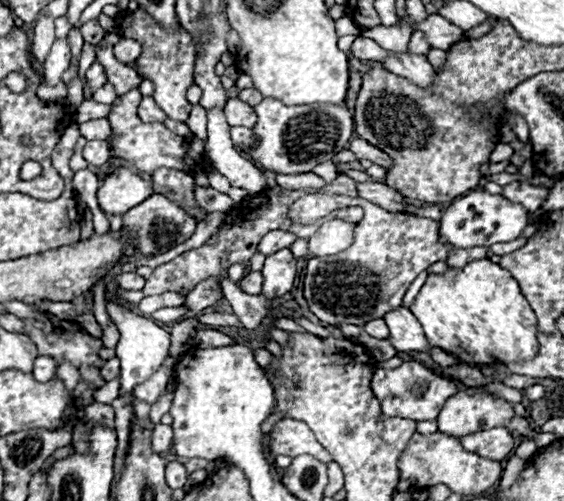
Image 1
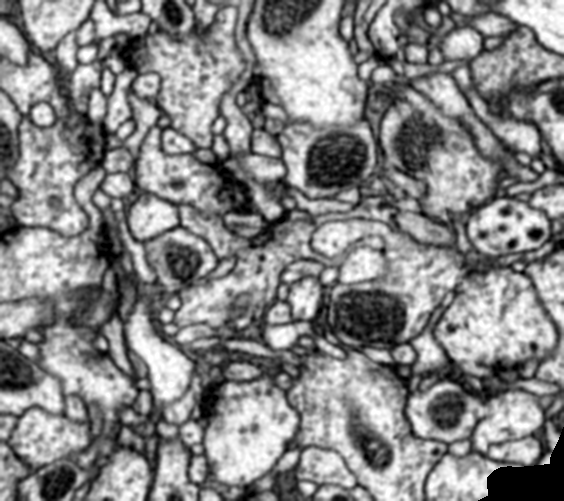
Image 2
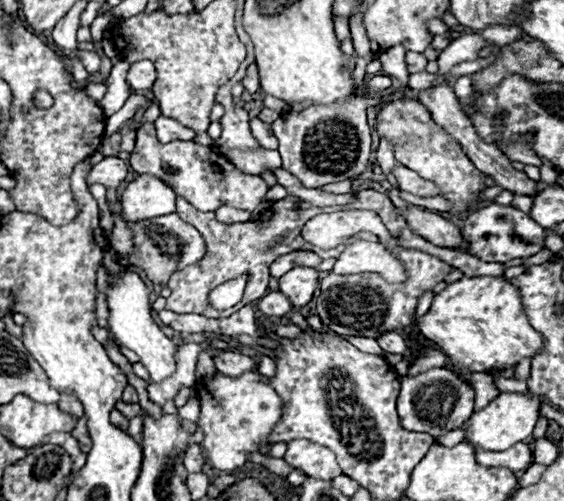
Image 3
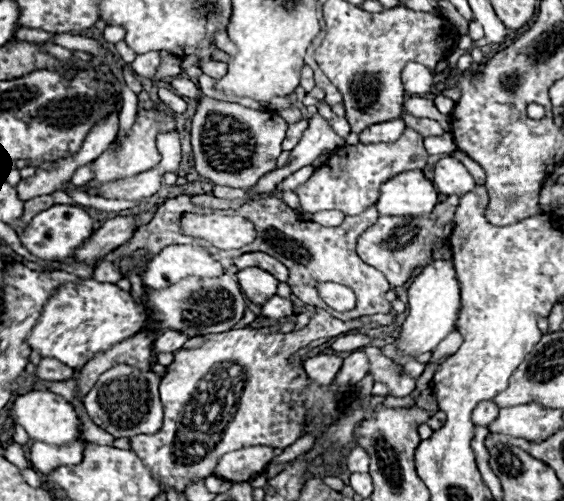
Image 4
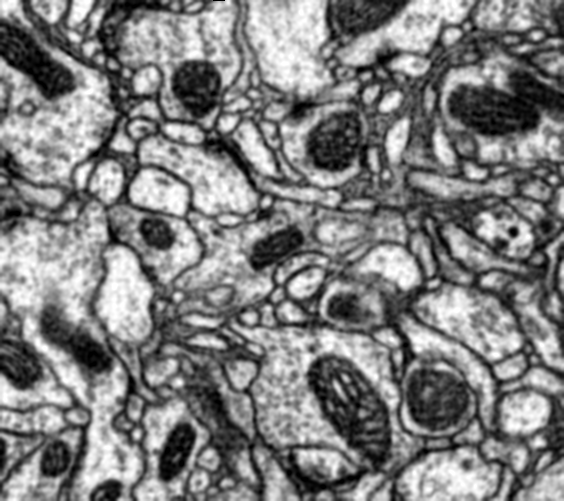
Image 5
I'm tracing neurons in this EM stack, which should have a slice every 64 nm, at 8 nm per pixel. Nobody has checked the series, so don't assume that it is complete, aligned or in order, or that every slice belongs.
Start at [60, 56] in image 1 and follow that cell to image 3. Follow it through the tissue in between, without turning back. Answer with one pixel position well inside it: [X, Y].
[91, 62]

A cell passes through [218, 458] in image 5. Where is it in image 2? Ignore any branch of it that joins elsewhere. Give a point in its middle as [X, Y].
[198, 473]

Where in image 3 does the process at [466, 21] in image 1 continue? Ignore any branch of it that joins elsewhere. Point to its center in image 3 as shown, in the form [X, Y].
[501, 35]

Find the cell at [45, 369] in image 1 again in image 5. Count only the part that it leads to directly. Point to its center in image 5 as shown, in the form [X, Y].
[78, 416]

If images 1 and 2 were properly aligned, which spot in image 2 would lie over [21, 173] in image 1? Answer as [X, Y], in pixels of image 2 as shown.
[46, 207]

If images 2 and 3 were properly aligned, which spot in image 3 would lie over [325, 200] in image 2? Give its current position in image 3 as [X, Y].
[319, 190]

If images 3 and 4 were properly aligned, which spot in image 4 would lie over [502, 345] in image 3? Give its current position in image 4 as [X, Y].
[55, 346]

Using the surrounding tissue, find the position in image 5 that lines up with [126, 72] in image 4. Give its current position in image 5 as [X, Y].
[437, 72]

